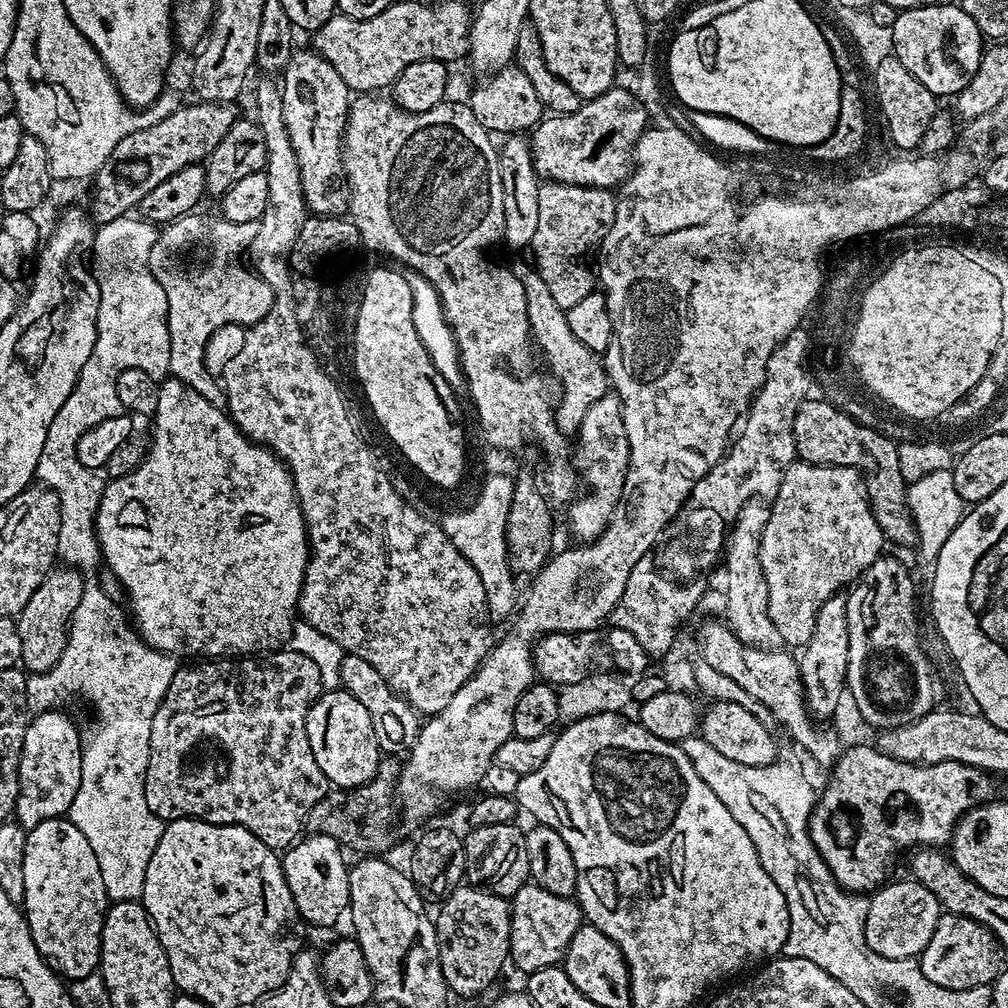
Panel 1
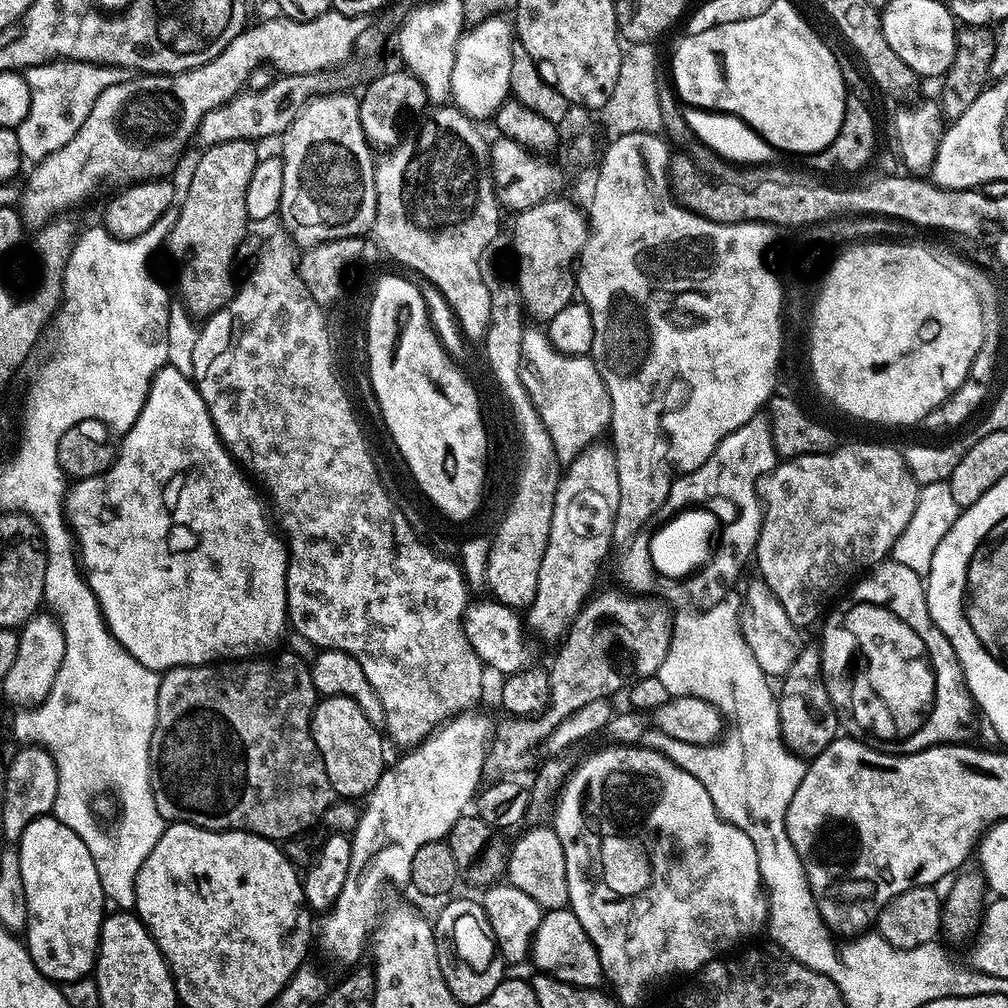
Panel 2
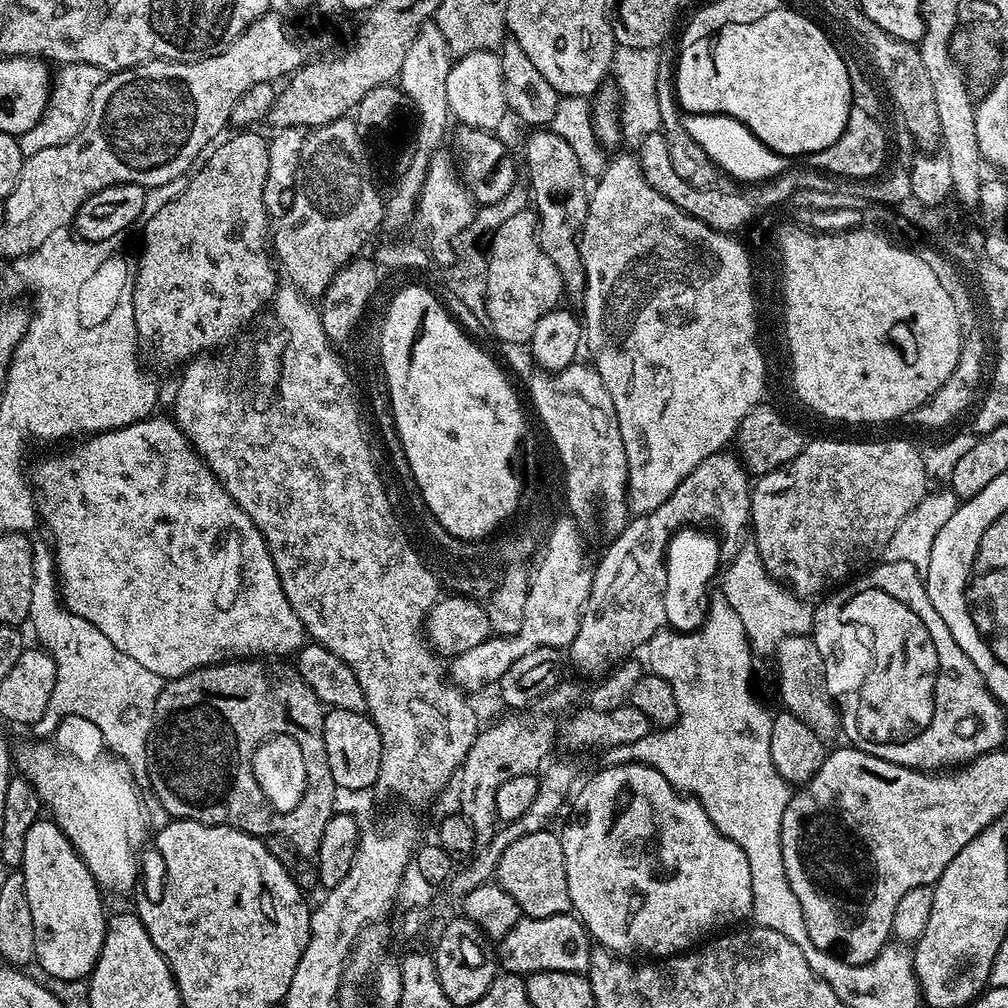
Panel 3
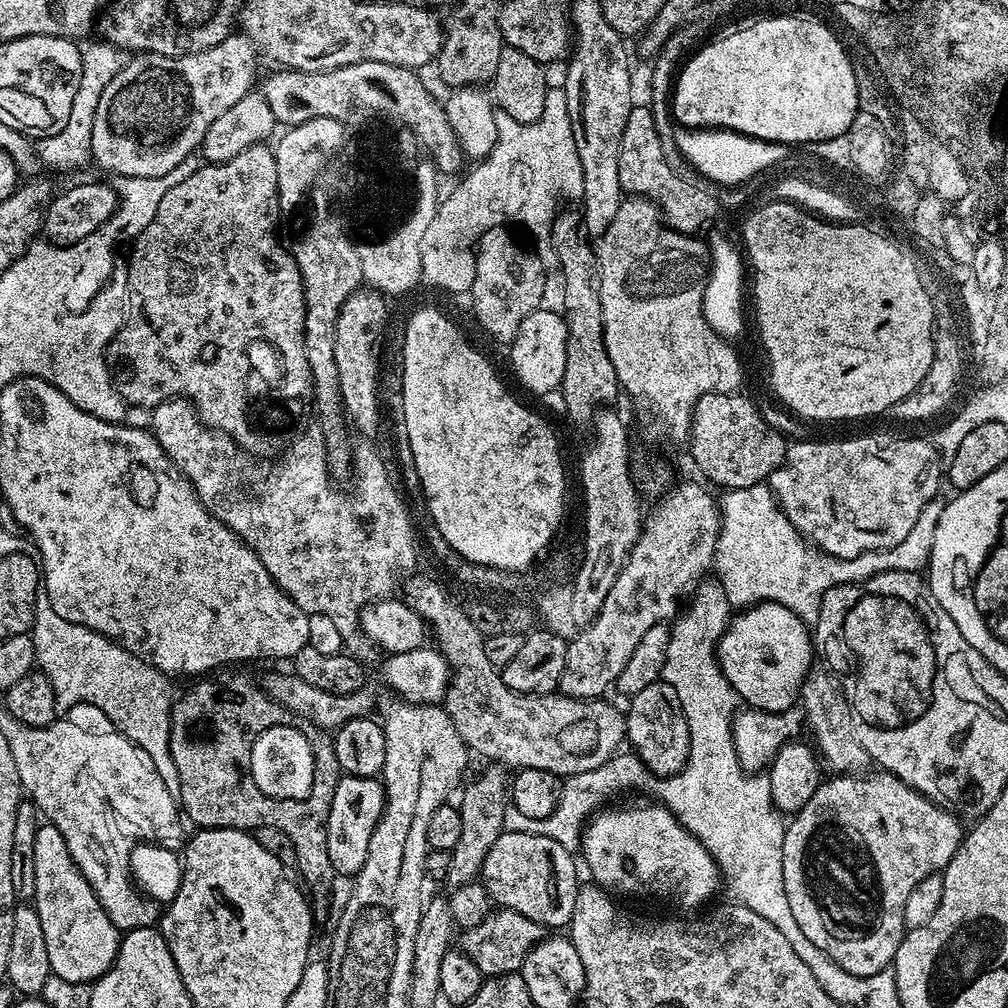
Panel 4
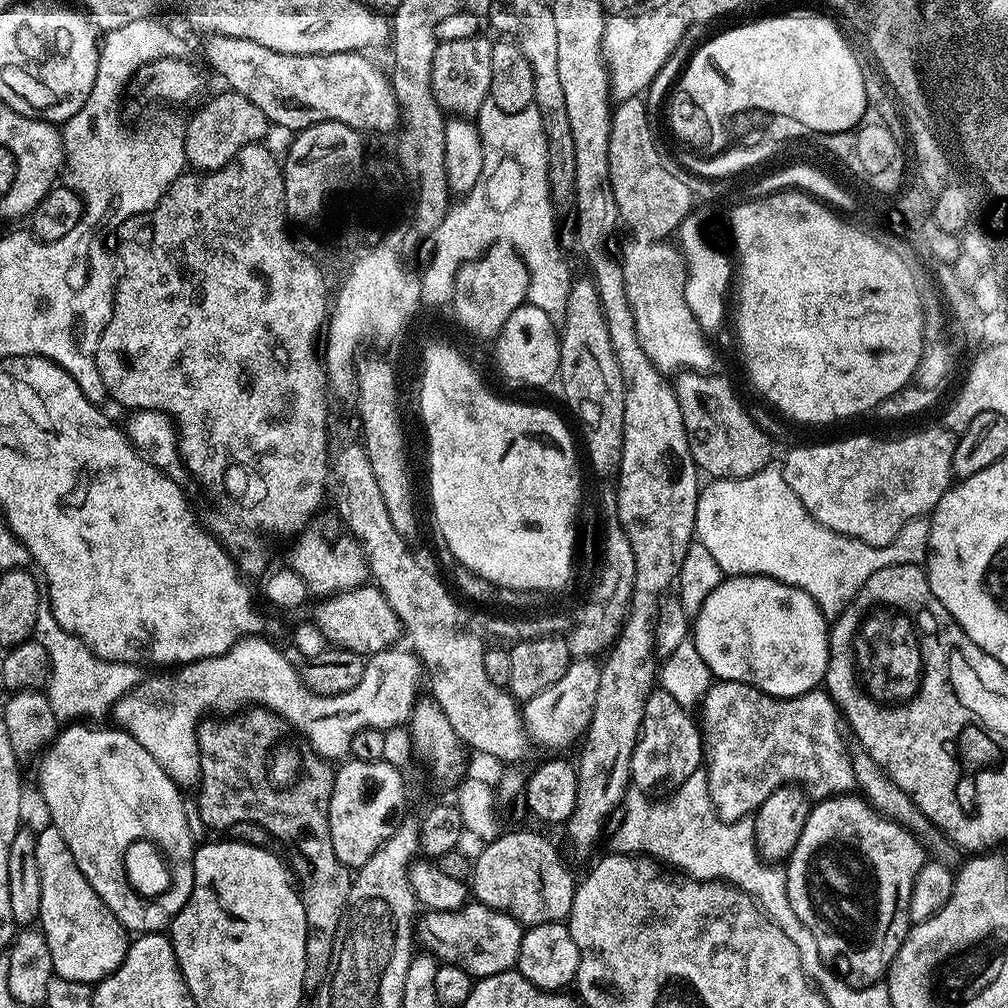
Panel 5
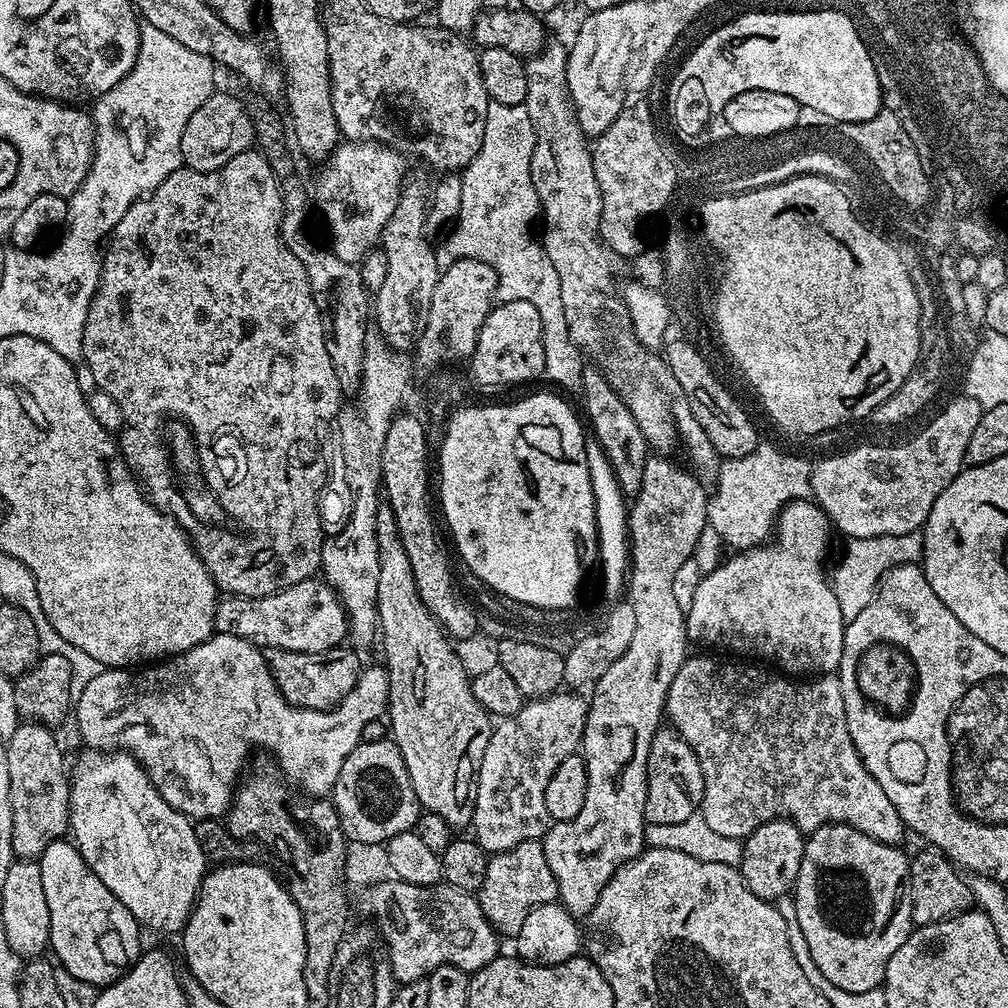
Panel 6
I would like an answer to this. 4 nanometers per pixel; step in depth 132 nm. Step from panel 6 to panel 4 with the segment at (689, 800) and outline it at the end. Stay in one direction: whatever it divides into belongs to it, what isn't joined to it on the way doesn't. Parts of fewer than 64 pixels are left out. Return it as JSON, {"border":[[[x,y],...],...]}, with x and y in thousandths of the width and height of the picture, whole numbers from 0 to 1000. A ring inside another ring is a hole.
{"border":[[[656,673],[645,681],[641,681],[641,685],[636,685],[634,688],[626,690],[622,698],[623,724],[621,734],[624,739],[627,737],[626,745],[651,770],[668,770],[676,766],[681,760],[685,748],[685,724],[681,720],[681,712],[675,703],[673,685],[669,685],[669,681],[665,681]]]}

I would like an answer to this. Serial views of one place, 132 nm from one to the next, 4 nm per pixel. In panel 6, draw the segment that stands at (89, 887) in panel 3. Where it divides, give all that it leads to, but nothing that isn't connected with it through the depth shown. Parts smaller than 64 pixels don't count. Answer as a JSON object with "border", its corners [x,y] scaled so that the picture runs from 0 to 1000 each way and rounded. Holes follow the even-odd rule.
{"border":[[[70,832],[50,835],[50,839],[42,843],[38,856],[42,863],[46,899],[50,899],[48,936],[51,943],[56,943],[55,951],[73,966],[73,970],[81,970],[81,974],[106,978],[118,972],[141,947],[140,918],[135,916],[129,903],[105,883],[105,875],[93,867]]]}

